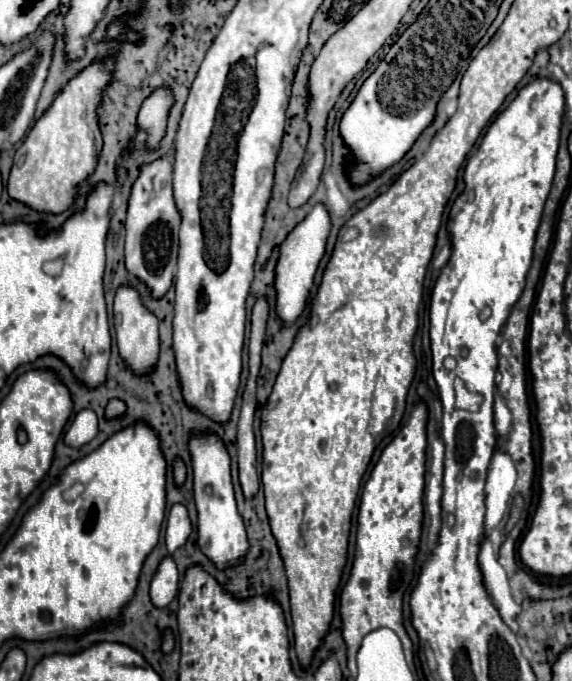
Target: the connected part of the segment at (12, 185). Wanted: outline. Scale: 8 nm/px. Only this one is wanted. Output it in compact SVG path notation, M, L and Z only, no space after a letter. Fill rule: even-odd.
M114 59L104 63L94 61L78 77L68 81L52 107L34 123L14 155L14 165L8 177L10 199L50 215L60 215L74 203L76 191L92 175L102 149L96 109L102 99L102 89L112 79L112 67Z

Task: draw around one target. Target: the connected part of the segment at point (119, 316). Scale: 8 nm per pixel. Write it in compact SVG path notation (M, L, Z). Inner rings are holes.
M120 287L116 293L114 329L116 329L116 339L118 339L118 351L126 367L134 375L148 375L154 369L154 363L158 361L158 319L142 307L138 293L130 287Z

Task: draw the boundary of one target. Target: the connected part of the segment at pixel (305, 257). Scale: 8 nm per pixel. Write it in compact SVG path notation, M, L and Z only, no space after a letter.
M316 203L312 211L294 225L294 229L288 233L280 247L280 257L276 263L276 277L274 277L274 289L276 289L276 317L282 321L284 327L290 327L306 309L308 293L314 285L314 275L318 269L320 259L326 251L326 241L330 235L330 217L324 207L324 203Z

